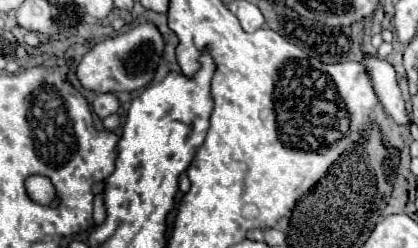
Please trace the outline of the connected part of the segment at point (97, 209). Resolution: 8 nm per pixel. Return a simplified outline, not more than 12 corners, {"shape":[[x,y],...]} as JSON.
{"shape":[[103,194],[94,196],[93,222],[105,220]]}

